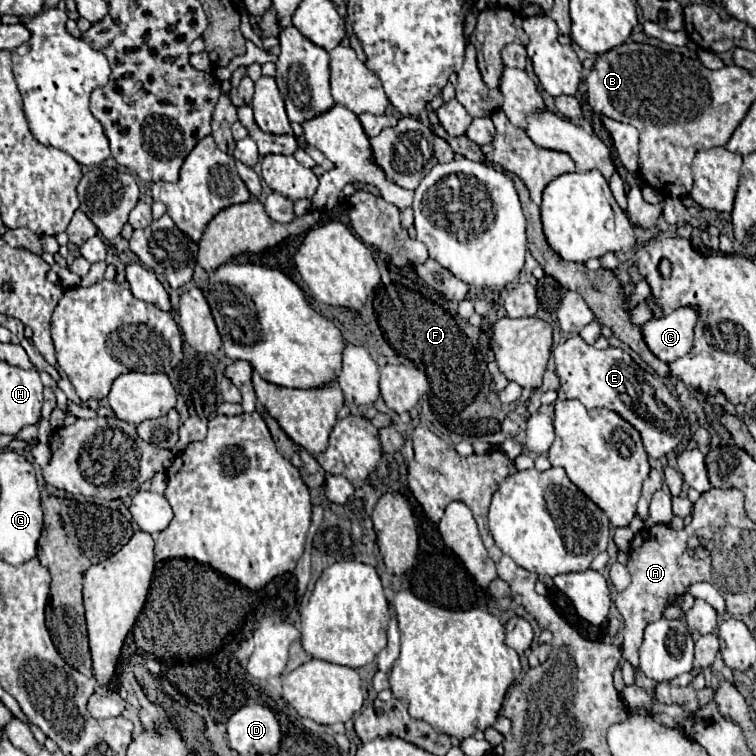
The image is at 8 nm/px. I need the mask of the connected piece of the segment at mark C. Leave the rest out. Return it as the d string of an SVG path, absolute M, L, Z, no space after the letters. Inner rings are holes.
M678 308L668 316L646 322L642 326L642 338L656 358L670 364L690 352L694 324L696 312L692 308Z

